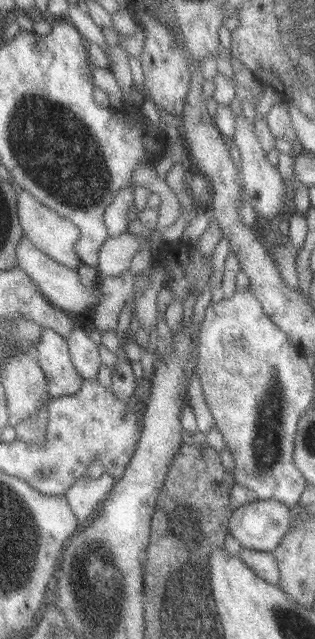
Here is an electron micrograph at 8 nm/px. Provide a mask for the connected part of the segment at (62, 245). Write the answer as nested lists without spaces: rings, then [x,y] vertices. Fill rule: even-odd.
[[[26,191],[17,193],[16,218],[20,225],[22,237],[28,239],[35,249],[44,253],[55,263],[77,271],[80,261],[73,253],[73,244],[78,233],[75,226],[68,219],[59,217],[54,211],[39,203],[35,197]]]

